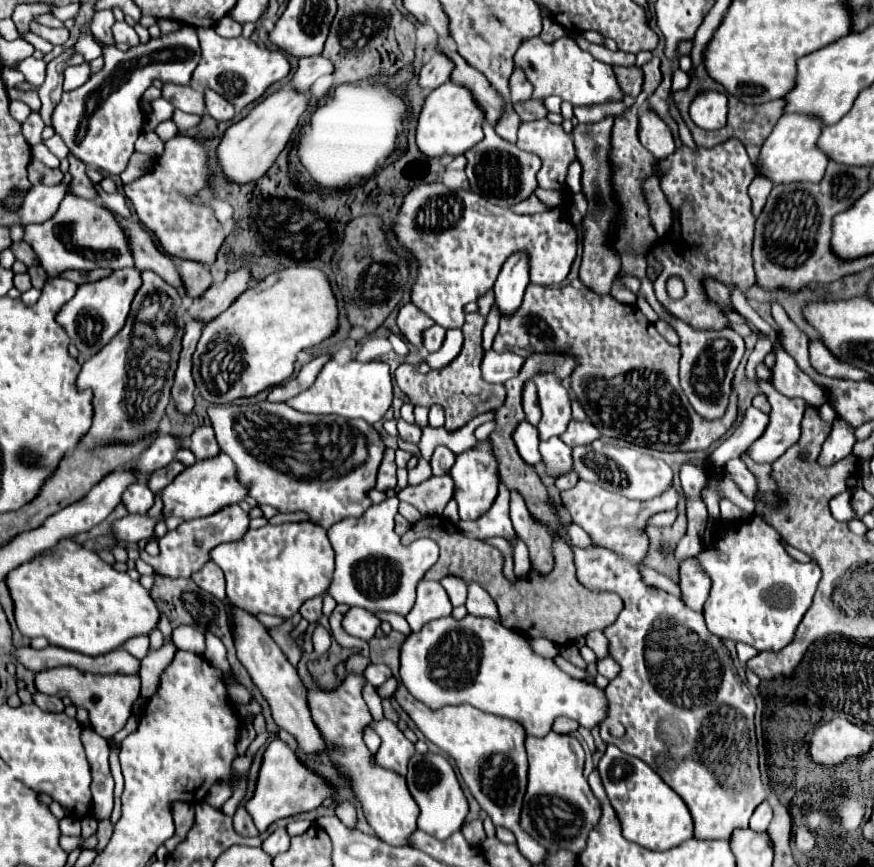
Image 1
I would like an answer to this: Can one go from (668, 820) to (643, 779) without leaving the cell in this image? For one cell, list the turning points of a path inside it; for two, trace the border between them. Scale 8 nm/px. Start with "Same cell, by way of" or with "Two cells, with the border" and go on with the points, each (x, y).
Same cell, by way of (666, 806), (653, 784)

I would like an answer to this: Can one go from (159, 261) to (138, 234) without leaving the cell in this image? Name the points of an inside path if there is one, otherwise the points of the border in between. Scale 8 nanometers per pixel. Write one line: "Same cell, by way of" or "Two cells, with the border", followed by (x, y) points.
Same cell, by way of (148, 248)

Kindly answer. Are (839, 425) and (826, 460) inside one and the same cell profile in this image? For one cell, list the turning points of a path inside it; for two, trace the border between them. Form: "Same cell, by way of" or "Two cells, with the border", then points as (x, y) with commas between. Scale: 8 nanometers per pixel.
Same cell, by way of (838, 443)

